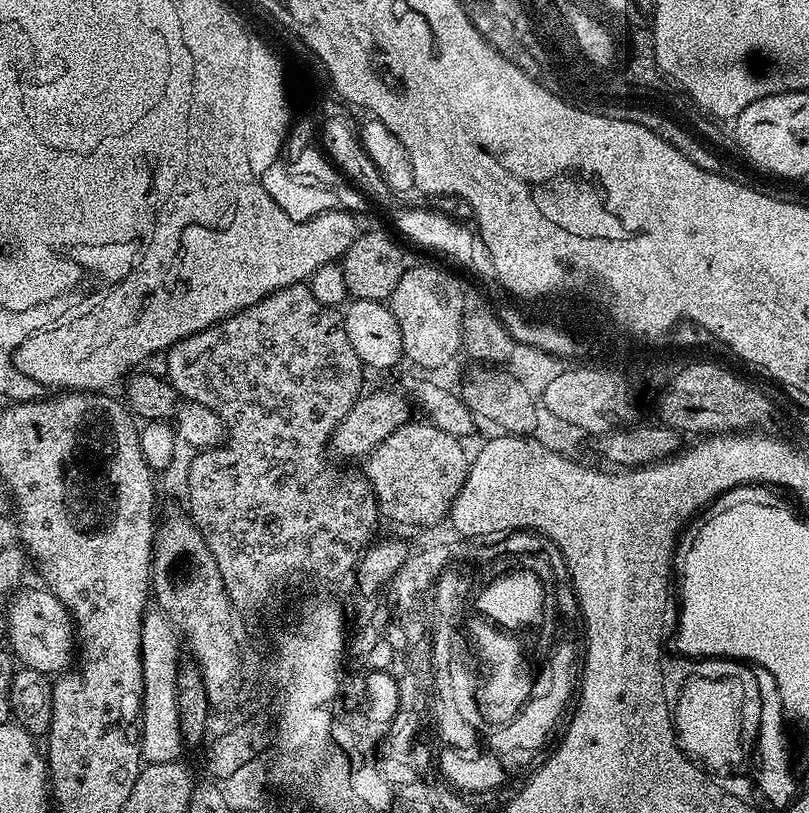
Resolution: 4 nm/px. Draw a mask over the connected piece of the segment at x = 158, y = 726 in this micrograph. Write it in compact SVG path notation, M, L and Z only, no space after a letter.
M157 608L147 609L142 626L143 710L141 712L141 757L147 763L161 764L177 761L184 743L181 734L177 666L182 653L182 642L175 625Z

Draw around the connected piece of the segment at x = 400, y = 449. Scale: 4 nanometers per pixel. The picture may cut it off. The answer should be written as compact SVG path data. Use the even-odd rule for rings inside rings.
M421 422L403 424L366 457L366 475L372 484L380 515L396 524L428 528L452 511L454 498L468 477L469 453L464 453L461 437L446 434L438 426Z

